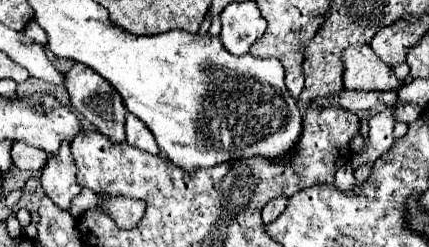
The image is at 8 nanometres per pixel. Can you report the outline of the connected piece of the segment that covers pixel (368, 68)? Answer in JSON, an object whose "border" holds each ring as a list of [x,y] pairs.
{"border":[[[370,45],[348,47],[342,53],[344,87],[358,91],[394,91],[402,83]]]}

